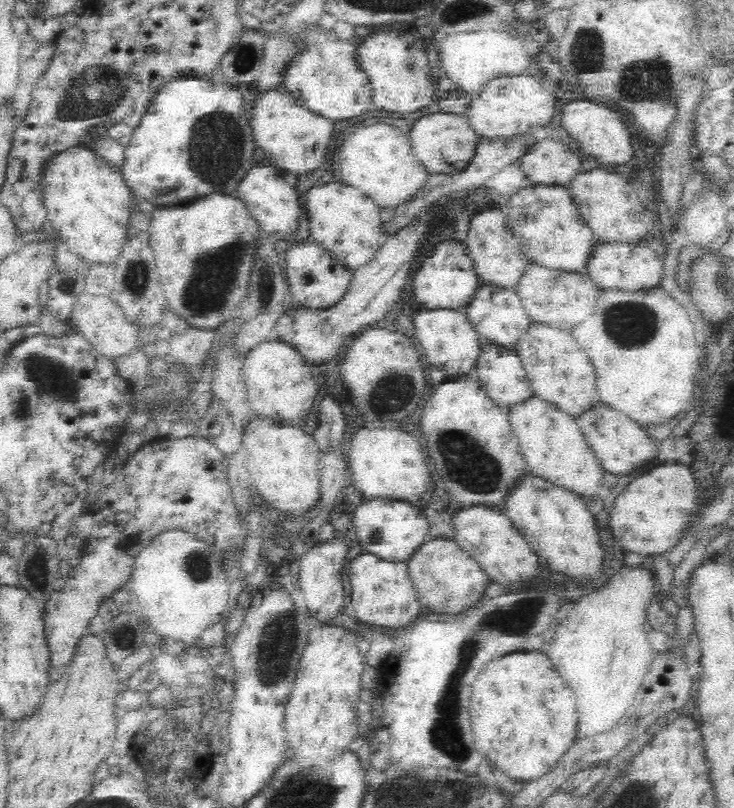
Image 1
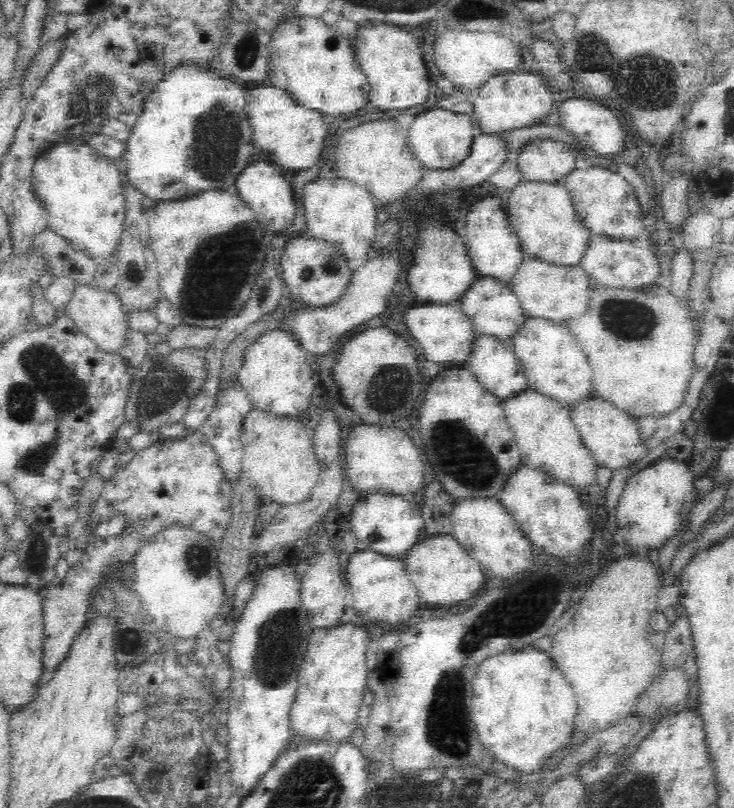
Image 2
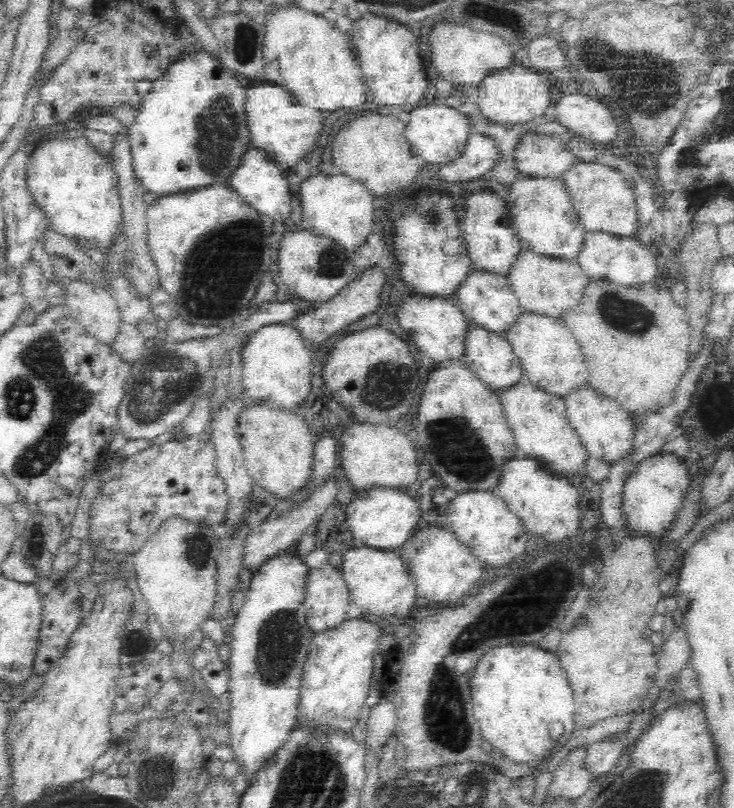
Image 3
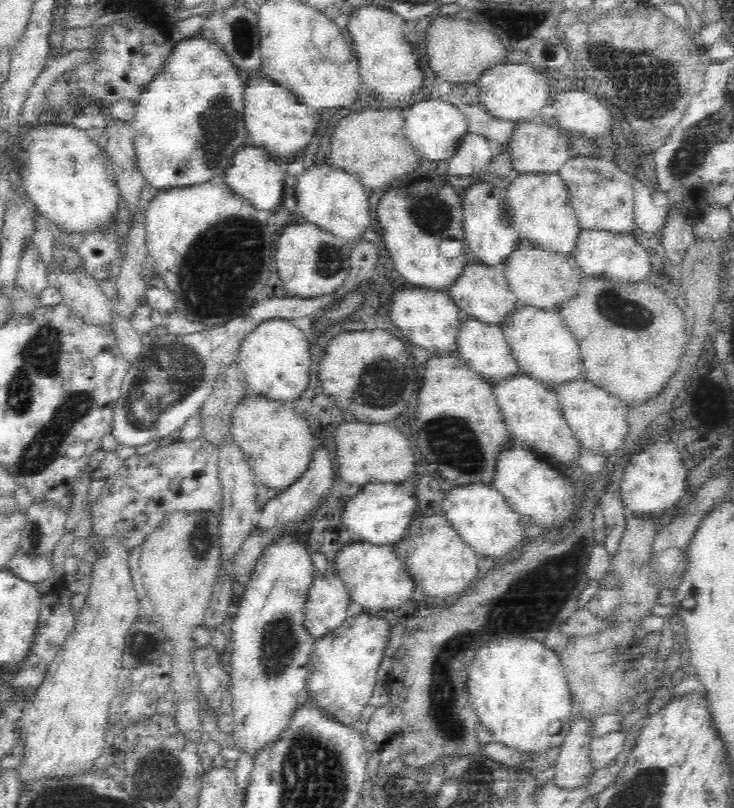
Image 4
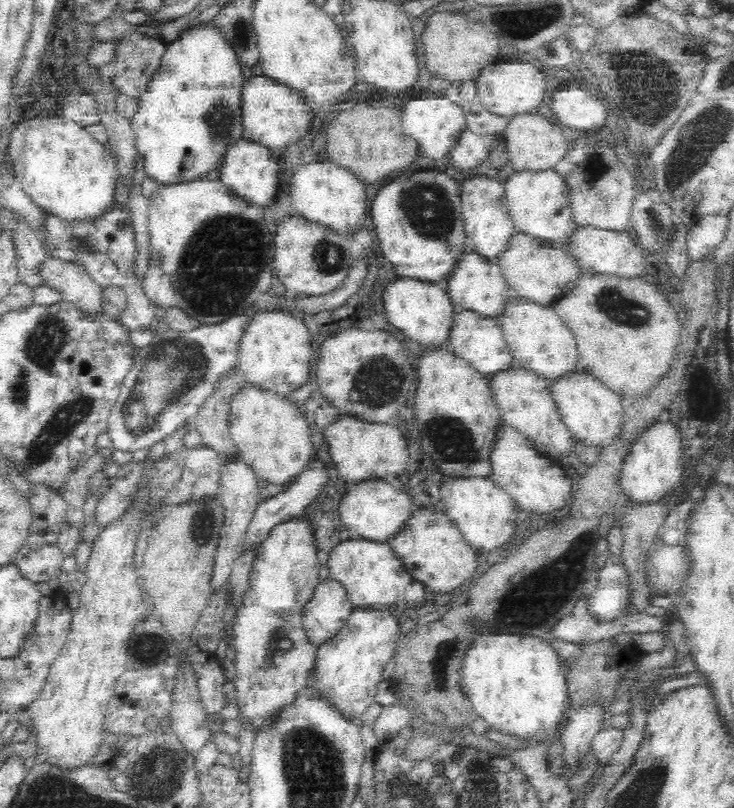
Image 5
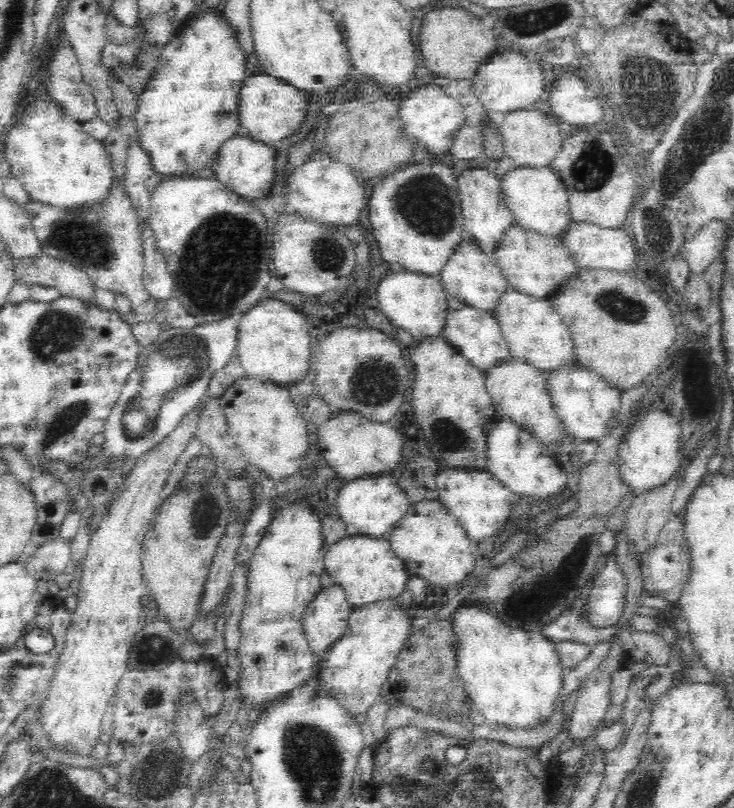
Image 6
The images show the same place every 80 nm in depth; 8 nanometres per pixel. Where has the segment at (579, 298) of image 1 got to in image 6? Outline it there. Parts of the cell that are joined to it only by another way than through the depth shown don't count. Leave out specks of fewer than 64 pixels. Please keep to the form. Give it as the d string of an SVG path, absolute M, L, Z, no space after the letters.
M515 222L508 228L505 236L500 240L500 246L494 253L497 266L500 267L502 275L507 280L509 290L526 294L528 297L533 297L538 300L550 300L554 294L558 292L572 278L578 276L580 270L576 264L573 254L565 247L564 242L560 237L556 236L542 236L541 234L534 234L520 228Z

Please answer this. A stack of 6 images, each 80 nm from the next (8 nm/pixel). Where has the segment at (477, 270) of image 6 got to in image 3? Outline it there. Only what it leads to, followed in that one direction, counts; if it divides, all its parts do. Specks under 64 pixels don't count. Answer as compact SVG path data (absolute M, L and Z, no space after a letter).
M470 270L464 284L456 290L456 298L460 310L478 328L491 333L504 335L506 330L518 322L524 310L510 286L507 277L498 276L492 273L483 273L481 270Z

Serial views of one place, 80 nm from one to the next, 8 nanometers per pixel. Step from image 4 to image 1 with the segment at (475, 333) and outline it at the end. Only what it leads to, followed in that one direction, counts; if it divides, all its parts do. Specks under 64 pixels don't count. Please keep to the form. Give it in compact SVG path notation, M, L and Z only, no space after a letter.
M489 342L482 344L472 376L485 390L490 400L503 409L526 402L533 397L530 379L524 370L521 358L518 357L513 348L500 347Z

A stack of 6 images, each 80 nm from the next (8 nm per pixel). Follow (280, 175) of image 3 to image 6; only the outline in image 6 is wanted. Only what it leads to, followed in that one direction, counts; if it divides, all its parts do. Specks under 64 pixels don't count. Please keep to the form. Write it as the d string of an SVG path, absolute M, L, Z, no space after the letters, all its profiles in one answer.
M242 132L230 138L219 151L218 157L213 165L215 175L226 188L248 200L262 200L270 196L274 186L274 172L276 172L276 160L272 147L259 141L254 141Z

